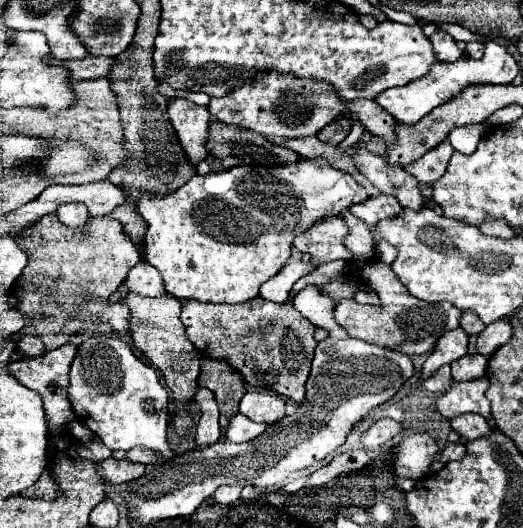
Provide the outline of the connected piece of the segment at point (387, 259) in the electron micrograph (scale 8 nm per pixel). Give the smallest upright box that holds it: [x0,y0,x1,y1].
[375,243,397,265]

